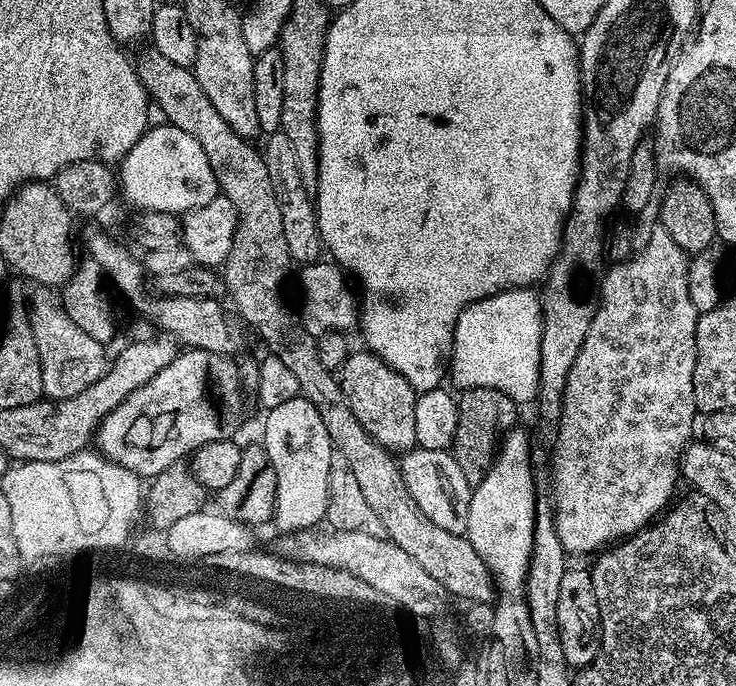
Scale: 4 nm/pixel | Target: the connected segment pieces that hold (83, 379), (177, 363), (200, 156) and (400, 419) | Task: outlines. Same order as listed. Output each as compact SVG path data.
M40 286L35 290L36 293L31 293L30 307L27 309L26 315L32 324L34 342L38 346L38 354L40 355L43 395L49 400L69 400L74 398L74 394L82 394L82 390L86 390L94 382L98 382L104 375L106 371L106 360L104 364L106 348L94 338L90 338L90 335L76 325L76 319L64 309L59 295L53 289Z
M201 348L181 351L172 359L170 366L158 370L158 374L154 374L154 378L150 378L146 386L134 390L130 398L126 398L114 411L106 414L94 437L99 455L113 460L115 464L130 470L138 477L151 478L162 474L162 470L191 457L197 448L215 440L235 437L236 427L240 424L240 415L244 412L244 396L240 393L242 372L228 360L231 359L227 355L207 352Z
M170 123L149 127L144 137L119 161L118 188L136 207L147 210L183 214L206 206L218 194L214 170L206 162L202 146Z
M367 350L353 351L342 369L338 383L344 389L350 402L350 410L354 410L354 418L362 422L366 434L374 438L383 448L393 454L403 454L410 448L417 447L415 438L414 412L417 393L382 358Z

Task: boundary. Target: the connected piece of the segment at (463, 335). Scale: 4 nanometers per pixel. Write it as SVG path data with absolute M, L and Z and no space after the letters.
M531 287L509 288L506 292L499 292L493 296L487 296L481 300L476 300L470 306L462 310L462 314L456 323L454 338L452 339L452 351L450 353L450 380L457 384L457 389L465 388L493 388L502 394L506 394L517 405L524 406L537 399L540 395L540 351L542 350L542 326L544 325L544 315L540 313L540 296Z

